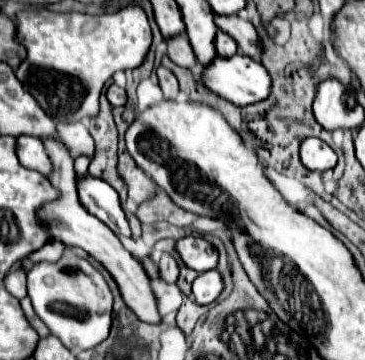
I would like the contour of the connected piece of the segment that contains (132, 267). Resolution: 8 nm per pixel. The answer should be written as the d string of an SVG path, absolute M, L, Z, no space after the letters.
M45 139L43 145L47 149L47 155L51 159L51 163L53 163L53 173L49 175L49 181L59 191L57 199L47 201L43 207L37 209L37 217L43 223L43 227L47 229L49 237L53 241L63 243L63 245L85 249L93 259L97 259L113 275L113 279L119 283L119 289L121 289L121 295L123 295L125 303L137 313L137 317L141 317L141 321L147 321L147 323L159 323L161 315L157 311L157 301L155 301L155 295L149 287L149 277L147 277L143 265L121 245L119 237L109 227L105 227L105 223L101 223L97 217L93 217L79 203L77 187L75 187L73 157L67 153L67 149L61 141Z

